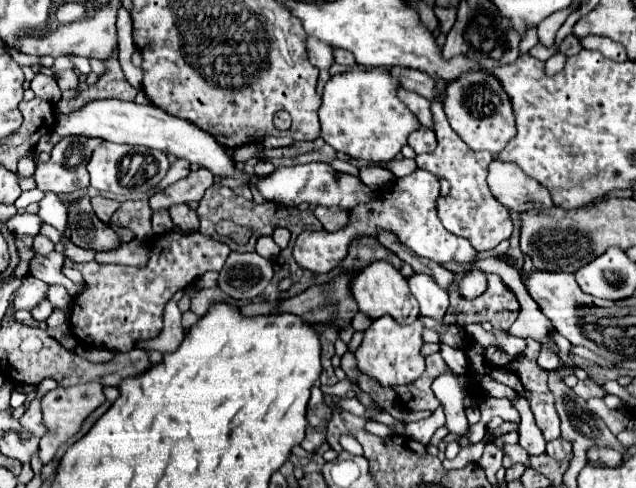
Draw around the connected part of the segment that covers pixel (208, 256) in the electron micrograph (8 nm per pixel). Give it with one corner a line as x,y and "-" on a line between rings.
170,231
150,241
148,247
150,261
144,267
66,261
68,267
82,271
88,283
88,289
74,299
70,313
70,331
82,345
124,353
138,341
156,337
162,331
164,307
174,293
202,277
206,271
220,271
230,255
230,247
226,243
206,237
200,231

